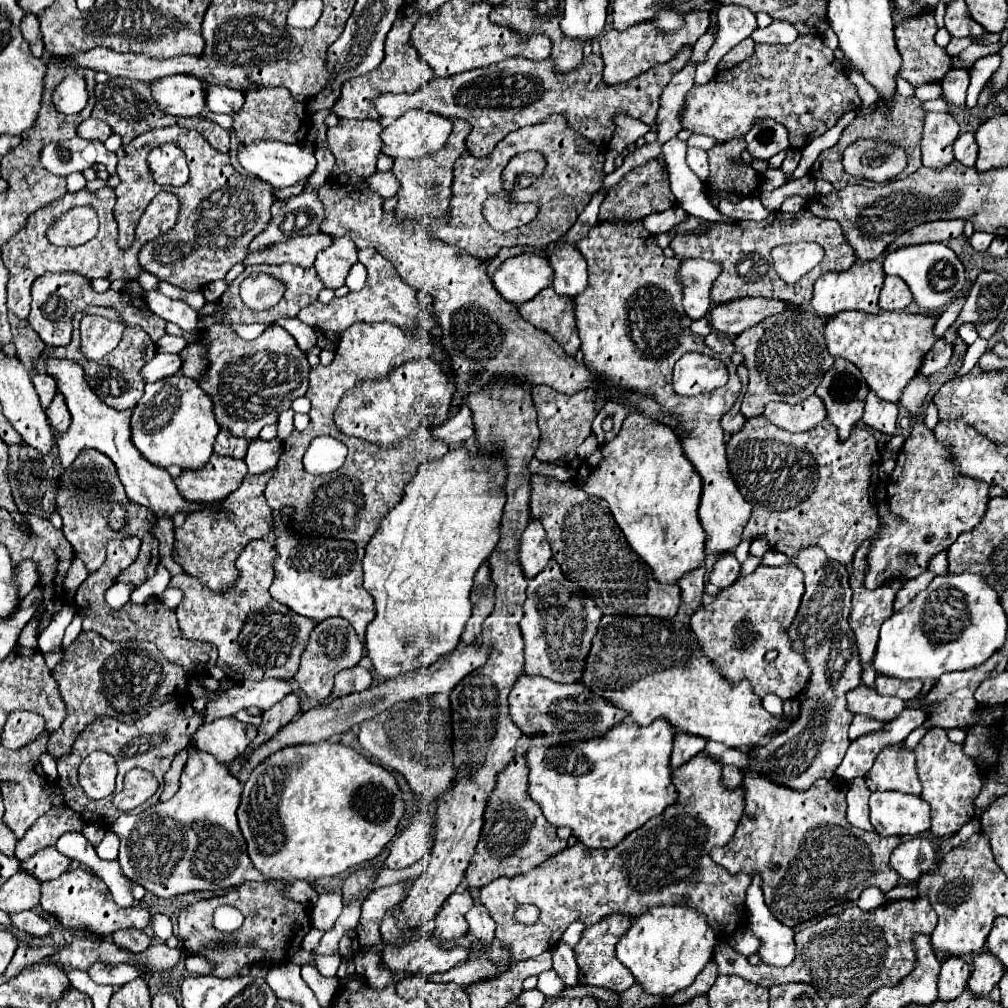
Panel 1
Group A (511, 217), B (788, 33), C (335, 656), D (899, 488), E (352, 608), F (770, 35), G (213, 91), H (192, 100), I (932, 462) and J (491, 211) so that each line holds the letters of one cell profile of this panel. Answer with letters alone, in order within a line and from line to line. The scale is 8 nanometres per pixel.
A J
B F
C
D I
E
G
H

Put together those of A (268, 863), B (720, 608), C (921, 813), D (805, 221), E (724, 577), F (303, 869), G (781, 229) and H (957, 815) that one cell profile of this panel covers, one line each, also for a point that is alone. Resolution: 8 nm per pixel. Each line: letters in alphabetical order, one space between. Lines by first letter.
A F
B
C
D G
E
H

